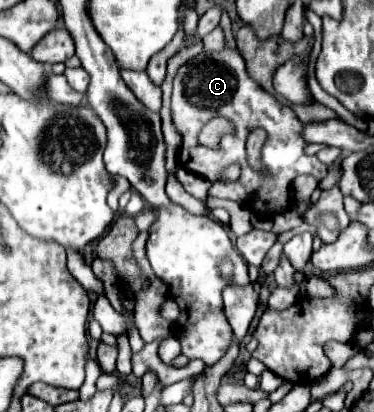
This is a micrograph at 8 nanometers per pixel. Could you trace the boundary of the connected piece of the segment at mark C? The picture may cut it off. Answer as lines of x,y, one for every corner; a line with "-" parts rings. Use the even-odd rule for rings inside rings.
225,46
221,52
201,52
177,70
171,96
171,118
183,138
179,164
189,172
211,180
213,186
209,188
209,196
237,200
261,216
273,218
275,214
289,210
291,184
297,176
309,174
317,180
327,176
327,166
321,164
317,156
305,154
307,140
299,136
301,120
295,116
295,112
289,106
277,102
271,94
263,92
263,88
259,88
259,84
247,76
241,54
229,46
-
215,116
229,116
237,128
235,136
225,136
221,140
219,150
201,146
197,140
201,128
-
253,128
263,128
269,134
267,144
263,146
263,162
267,166
267,174
253,172
247,164
246,141
-
229,164
239,164
241,168
241,174
235,182
223,180
223,170

